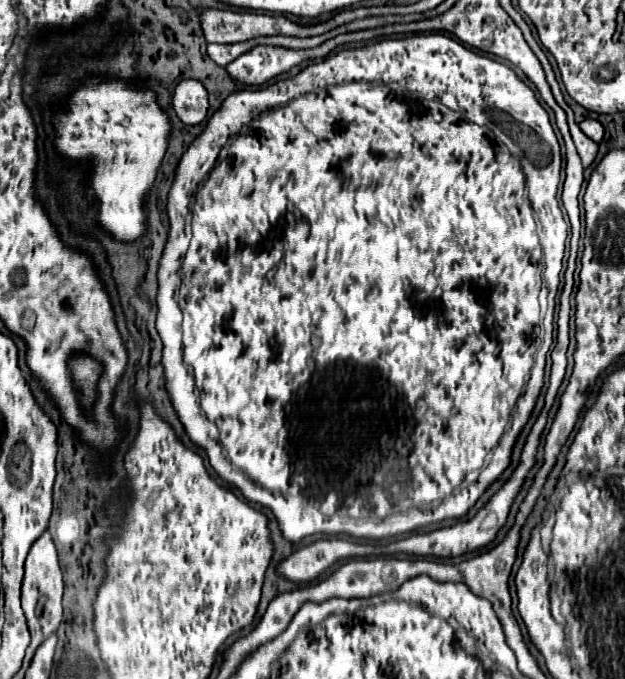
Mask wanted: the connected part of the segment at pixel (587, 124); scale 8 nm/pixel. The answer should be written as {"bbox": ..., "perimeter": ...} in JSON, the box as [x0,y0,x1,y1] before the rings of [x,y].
{"bbox":[580,118,604,144],"perimeter":[[[586,118],[586,120],[580,122],[580,128],[582,128],[582,132],[584,132],[588,138],[592,138],[594,142],[600,144],[600,140],[602,140],[602,136],[604,136],[604,128],[602,128],[602,124],[600,124],[598,120]]]}

